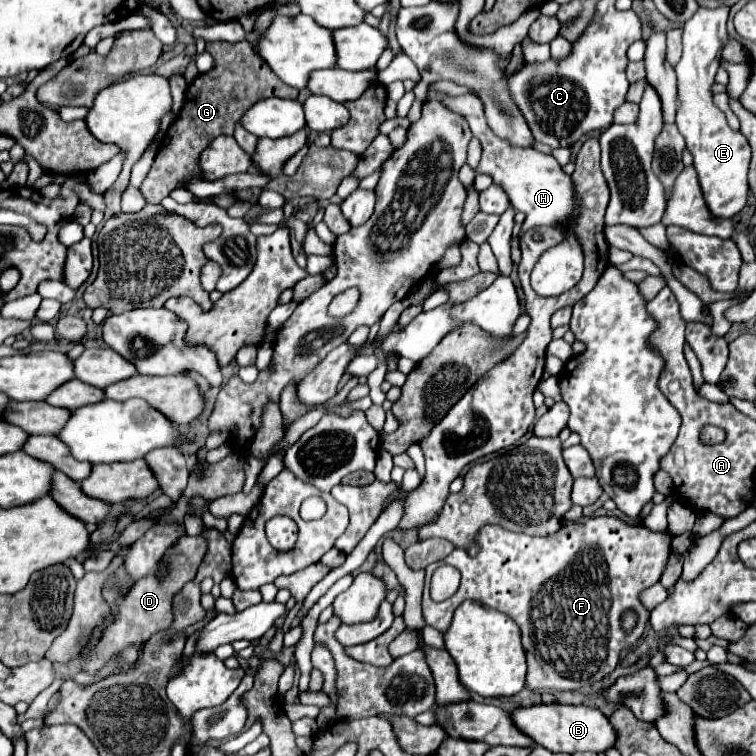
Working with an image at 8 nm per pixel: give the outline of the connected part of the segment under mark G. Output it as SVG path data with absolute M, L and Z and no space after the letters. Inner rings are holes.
M211 41L207 43L207 51L211 53L215 65L211 71L199 75L185 91L185 101L171 123L171 127L165 133L165 139L159 147L159 153L155 157L155 163L151 171L147 173L141 193L147 199L147 203L161 203L175 187L179 187L179 181L201 177L201 171L197 167L199 153L219 135L233 135L235 125L239 117L257 101L267 97L281 97L281 99L297 99L297 89L285 85L279 81L275 73L271 73L269 65L261 61L249 43L223 43L223 41Z

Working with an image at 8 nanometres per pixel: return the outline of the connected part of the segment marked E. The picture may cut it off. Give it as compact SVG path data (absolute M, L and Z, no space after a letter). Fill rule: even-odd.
M697 9L697 13L683 27L683 57L677 63L677 83L679 83L679 103L677 103L677 127L685 137L687 149L693 153L695 169L699 173L699 185L709 211L715 217L731 219L737 215L749 195L747 171L751 159L751 147L747 139L733 131L725 115L713 105L711 85L715 71L721 61L721 49L727 41L727 15L729 9Z

